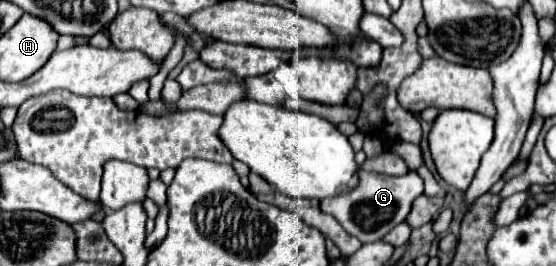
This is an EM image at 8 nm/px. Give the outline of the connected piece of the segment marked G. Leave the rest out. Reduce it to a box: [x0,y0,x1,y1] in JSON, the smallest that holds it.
[321,170,423,244]

